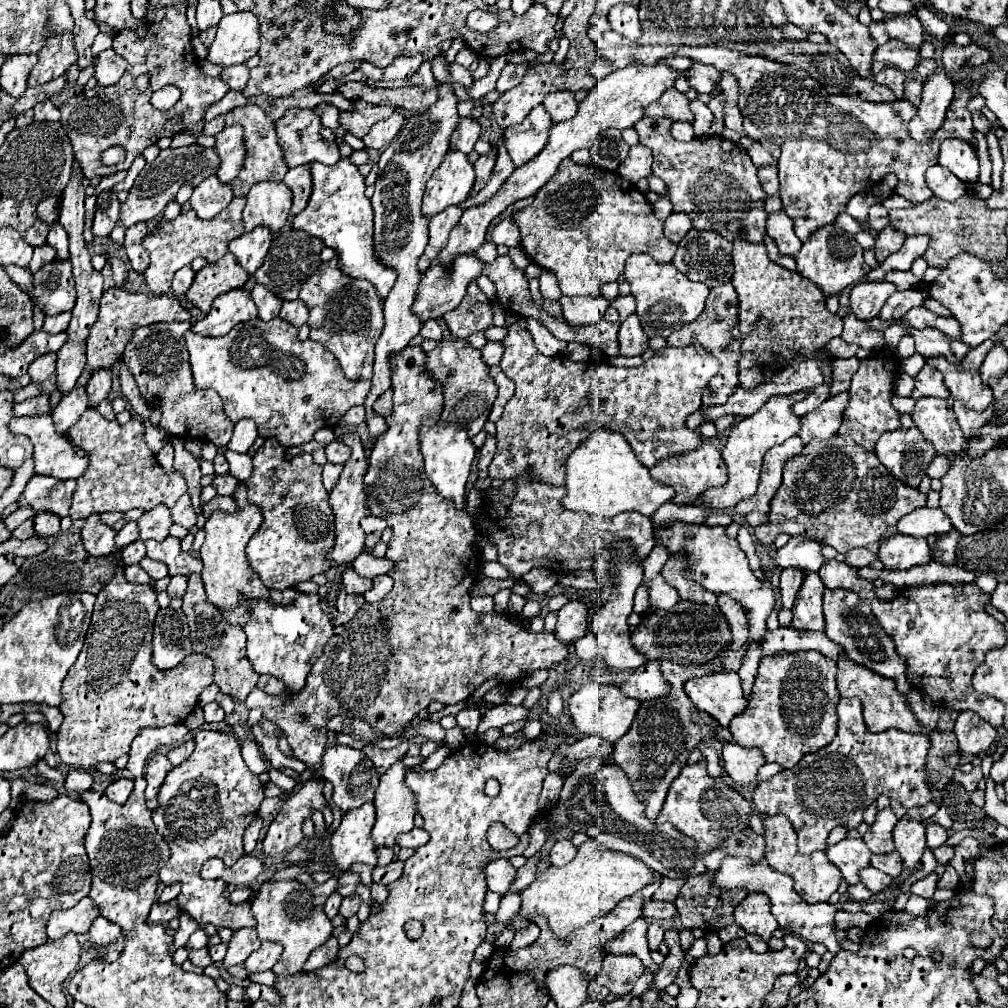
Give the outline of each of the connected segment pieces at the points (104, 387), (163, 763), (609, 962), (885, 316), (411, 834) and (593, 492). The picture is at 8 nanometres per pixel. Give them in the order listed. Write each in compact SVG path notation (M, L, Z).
M103 369L95 371L91 375L91 379L89 379L89 383L87 383L85 389L87 389L87 395L89 395L89 407L97 409L99 401L107 399L107 395L109 395L109 389L111 389L111 373L107 373Z
M157 753L157 755L153 755L153 757L149 759L147 769L145 769L145 779L147 779L145 799L153 799L153 797L159 793L165 777L167 777L167 773L169 773L171 769L173 769L173 765L167 761L165 755L159 755L159 753Z
M607 955L597 981L603 983L611 991L611 995L623 997L631 993L635 981L641 977L643 971L645 967L635 955Z
M909 289L909 291L895 291L887 303L883 305L879 319L881 321L893 321L893 319L901 319L911 307L917 307L923 303L925 293L919 289Z
M413 827L411 831L401 833L397 837L397 845L399 847L411 847L411 849L417 849L417 847L425 845L427 841L429 841L429 833L425 829L419 829L419 827Z
M607 429L591 433L577 445L575 451L569 453L565 465L565 489L567 495L561 499L565 509L597 517L613 517L621 511L637 511L651 517L673 497L673 489L669 485L657 483L649 477L649 469L637 461L627 439Z

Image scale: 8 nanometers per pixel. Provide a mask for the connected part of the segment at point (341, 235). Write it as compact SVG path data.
M339 159L335 165L323 165L319 161L307 165L313 177L313 191L307 207L295 217L293 229L303 229L323 239L325 245L337 251L339 267L343 269L343 273L371 281L379 297L385 299L397 275L393 269L383 267L373 257L373 209L371 201L363 195L365 191L363 175L349 159Z

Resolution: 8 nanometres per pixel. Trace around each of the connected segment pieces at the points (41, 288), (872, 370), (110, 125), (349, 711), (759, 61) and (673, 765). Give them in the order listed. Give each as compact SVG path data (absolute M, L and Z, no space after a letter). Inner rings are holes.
M69 261L45 263L33 273L33 289L29 291L33 305L45 315L71 311L75 305L75 283Z
M881 349L875 357L861 359L861 365L851 379L849 403L847 403L847 409L843 411L843 417L841 417L843 421L841 421L841 427L839 427L839 433L837 433L839 437L851 437L863 449L873 451L877 439L883 433L901 429L901 413L891 405L891 399L895 395L893 389L895 389L897 373L899 373L897 363L899 363L897 357L891 355L885 349Z
M185 1L169 5L161 23L157 25L149 23L145 39L137 39L135 33L131 31L119 31L119 35L113 39L113 49L127 59L127 69L123 77L115 85L107 87L97 85L91 91L81 91L79 95L71 97L67 103L59 107L63 129L71 141L75 159L79 161L83 175L87 179L105 177L115 171L127 171L133 159L145 147L157 143L161 137L173 137L181 131L191 131L195 135L201 135L203 131L201 115L205 107L219 101L229 91L229 85L223 79L207 77L201 73L199 59L191 49L191 35L189 35L191 27L185 19L185 9L187 9ZM139 73L149 73L151 77L151 85L143 93L137 93L133 89L133 77L137 77ZM165 85L179 87L183 95L175 103L175 107L159 111L151 105L151 95L157 89L163 89ZM111 145L125 147L127 159L117 167L103 167L99 161L99 153Z
M407 347L391 361L395 393L393 415L387 419L387 433L375 441L375 447L369 455L369 471L365 473L367 509L371 515L383 517L393 529L391 543L387 545L387 557L395 563L389 571L395 581L391 593L383 601L365 603L359 613L347 621L347 625L333 629L327 647L323 647L321 657L307 675L307 685L301 693L293 695L293 701L271 697L257 687L245 701L247 709L259 707L263 717L277 723L277 727L285 733L295 757L301 759L307 767L317 767L321 763L321 755L325 751L325 725L331 715L359 717L383 735L395 737L431 701L441 701L445 705L461 703L489 679L499 679L501 685L505 683L507 689L513 689L529 673L537 669L549 669L555 663L565 661L569 655L567 645L557 641L553 633L531 633L517 615L475 613L469 605L469 589L481 575L477 531L473 523L467 521L467 515L459 513L447 499L435 493L435 487L423 471L419 431L423 425L433 425L437 421L441 413L439 405L443 405L441 385L423 373L423 353L425 351L421 347Z
M687 47L687 49L677 49L675 55L679 57L691 57L693 61L701 61L707 65L713 65L715 69L725 69L737 77L739 83L739 109L743 113L743 129L747 137L751 139L763 139L763 141L773 141L781 147L781 157L779 157L779 183L781 183L781 201L785 213L793 219L795 223L795 235L801 241L807 241L811 233L815 233L819 227L829 225L835 221L835 217L845 209L847 201L865 189L871 189L875 183L879 183L885 175L895 173L899 177L899 195L909 199L909 201L925 201L933 193L925 183L925 171L937 163L939 157L939 145L943 139L951 137L961 137L965 141L973 143L973 123L971 123L971 113L967 111L967 101L971 99L969 89L959 85L957 93L954 95L953 103L947 111L947 119L943 127L933 135L931 143L921 145L915 143L907 131L907 123L915 115L915 107L901 99L895 103L871 103L863 101L853 95L829 95L823 89L819 89L819 83L811 77L799 77L799 69L773 61L769 57L751 57L735 51L725 51L721 47Z
M689 667L679 671L675 679L669 677L671 693L667 697L659 697L655 701L641 701L639 713L629 733L613 745L611 753L615 763L619 763L621 769L627 773L639 801L643 801L645 817L649 821L655 821L655 817L659 815L669 785L687 765L689 751L693 751L703 739L711 739L715 735L717 721L709 713L701 713L699 709L695 709L695 705L691 705L691 699L683 689L683 683L687 679L685 671L689 673Z

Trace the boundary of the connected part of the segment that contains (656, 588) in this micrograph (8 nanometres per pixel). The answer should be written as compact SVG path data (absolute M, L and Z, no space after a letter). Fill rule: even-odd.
M659 575L651 581L649 587L649 601L653 607L659 609L671 609L677 603L677 591L665 583L665 579Z

